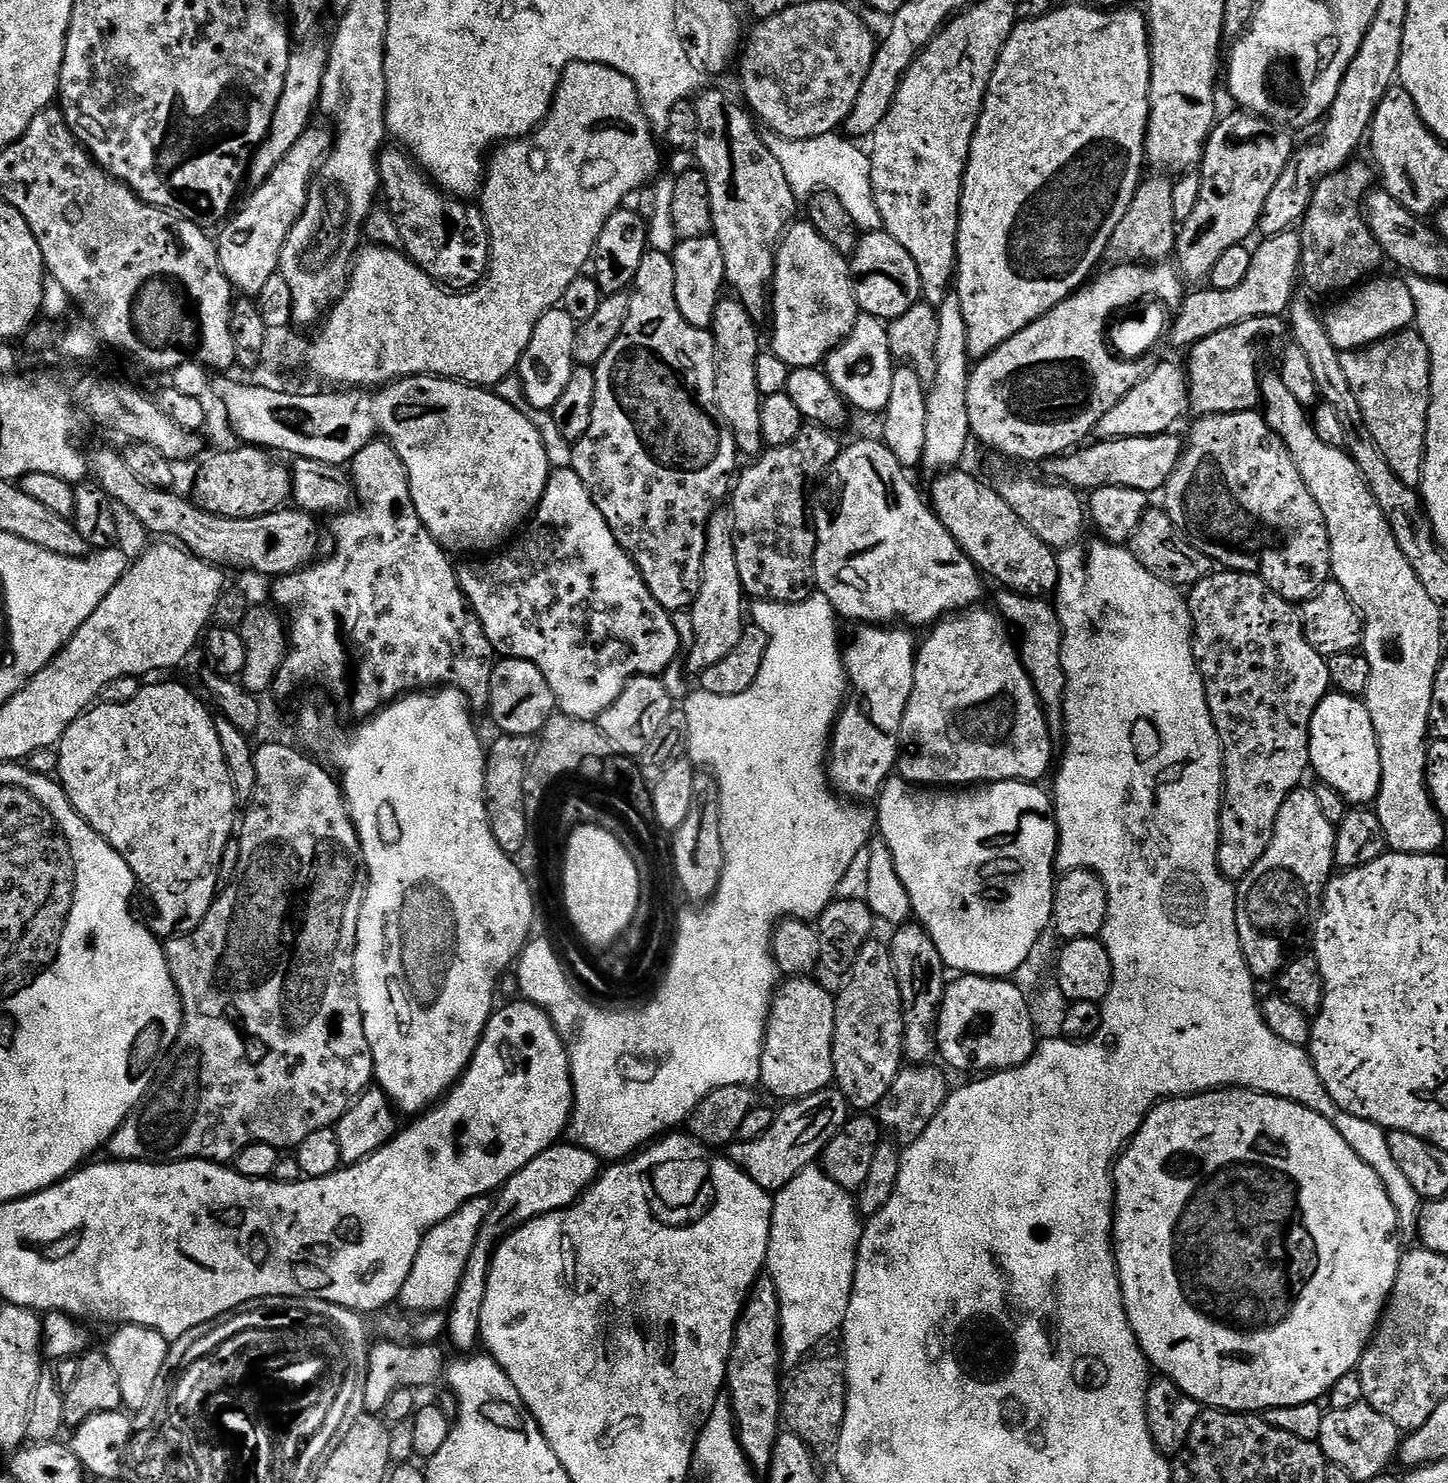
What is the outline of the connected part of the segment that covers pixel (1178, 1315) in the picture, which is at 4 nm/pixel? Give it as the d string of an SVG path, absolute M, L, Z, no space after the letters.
M1221 1088L1214 1092L1199 1092L1196 1096L1173 1096L1170 1100L1161 1100L1146 1114L1142 1126L1132 1135L1128 1147L1120 1153L1114 1165L1114 1187L1116 1189L1116 1211L1112 1221L1112 1234L1116 1269L1120 1271L1124 1309L1144 1356L1155 1371L1156 1368L1160 1371L1157 1373L1161 1377L1174 1381L1187 1396L1197 1400L1205 1409L1260 1414L1265 1409L1298 1407L1299 1404L1313 1402L1320 1394L1330 1392L1343 1375L1357 1371L1360 1359L1364 1357L1364 1350L1368 1347L1368 1342L1376 1331L1376 1325L1380 1323L1380 1317L1384 1315L1384 1305L1387 1304L1388 1295L1391 1294L1396 1281L1402 1255L1402 1247L1400 1248L1402 1240L1398 1235L1394 1204L1386 1192L1386 1186L1383 1185L1382 1179L1347 1145L1342 1134L1322 1114L1318 1114L1304 1105L1296 1104L1294 1101L1269 1096L1265 1092L1255 1092L1248 1088Z

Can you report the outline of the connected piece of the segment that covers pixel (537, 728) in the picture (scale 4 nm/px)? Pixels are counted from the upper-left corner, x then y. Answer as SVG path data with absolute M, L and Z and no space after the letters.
M511 658L497 659L496 665L492 667L492 677L490 678L490 698L488 699L488 708L492 712L492 720L497 724L499 731L505 736L529 736L535 737L544 729L546 722L557 711L556 699L550 690L550 682L534 666L534 662L525 660L513 660Z

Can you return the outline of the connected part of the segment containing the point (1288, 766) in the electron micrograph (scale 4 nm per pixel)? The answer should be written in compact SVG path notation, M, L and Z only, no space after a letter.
M1216 570L1213 576L1204 576L1200 581L1197 579L1191 585L1192 593L1187 593L1188 610L1192 613L1192 653L1196 659L1196 665L1200 671L1200 677L1206 690L1206 702L1210 706L1212 721L1216 727L1216 733L1220 739L1220 746L1224 750L1224 795L1220 806L1220 845L1218 846L1218 862L1220 873L1228 880L1239 882L1249 870L1266 854L1266 846L1270 846L1270 838L1274 838L1274 826L1278 818L1278 810L1282 810L1282 802L1296 788L1301 787L1304 771L1309 771L1308 762L1308 739L1310 738L1310 722L1314 718L1314 710L1329 695L1333 687L1328 661L1325 657L1310 646L1310 642L1304 636L1302 616L1294 609L1293 601L1283 600L1277 592L1270 590L1266 582L1260 576L1254 576L1250 572L1234 572L1231 570Z

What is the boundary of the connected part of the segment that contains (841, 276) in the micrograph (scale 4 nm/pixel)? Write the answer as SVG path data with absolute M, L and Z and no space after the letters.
M807 222L789 224L780 239L770 289L770 351L782 358L788 368L823 365L850 330L854 330L858 309L849 261L849 257L834 250L834 246Z

